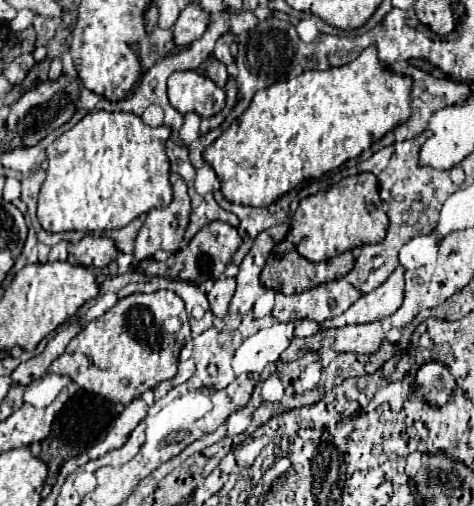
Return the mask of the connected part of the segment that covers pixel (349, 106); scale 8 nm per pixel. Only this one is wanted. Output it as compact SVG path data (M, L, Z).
M370 46L346 66L324 72L310 70L294 80L278 82L266 90L260 90L248 110L204 150L204 160L214 168L226 200L244 206L268 206L268 202L276 202L276 198L282 198L304 180L318 178L346 160L360 156L362 150L370 148L386 132L406 122L412 112L410 88L412 80L392 74L378 60L376 46Z

